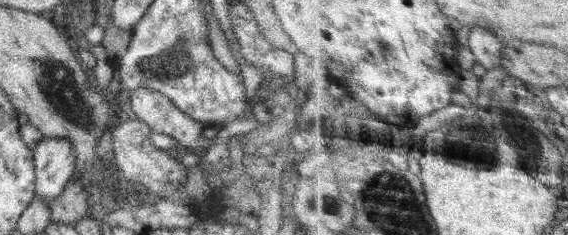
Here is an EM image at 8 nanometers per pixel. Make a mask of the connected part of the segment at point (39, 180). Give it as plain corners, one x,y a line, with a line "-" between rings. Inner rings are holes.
43,138
33,151
34,173
35,173
35,193
44,202
61,197
66,186
76,177
75,150
69,140
65,138

